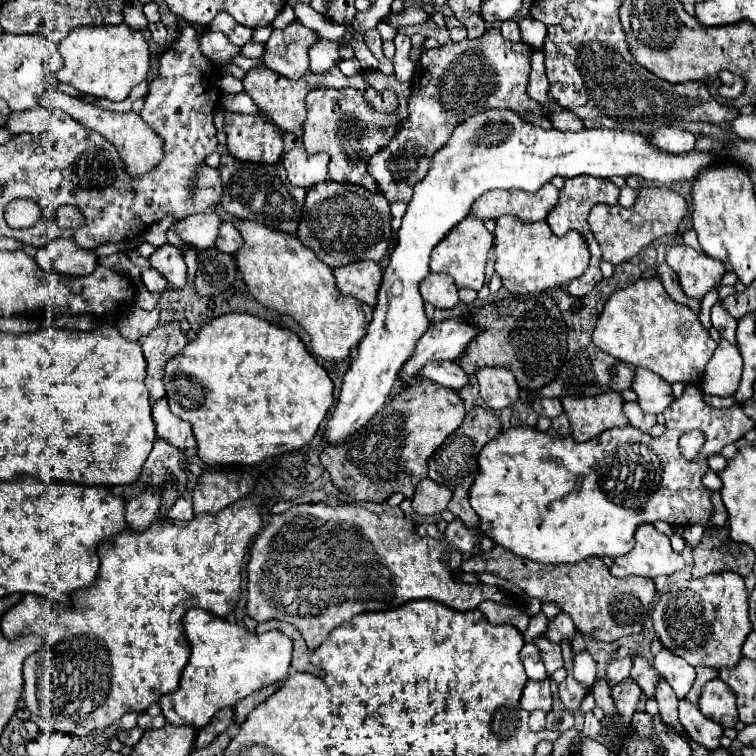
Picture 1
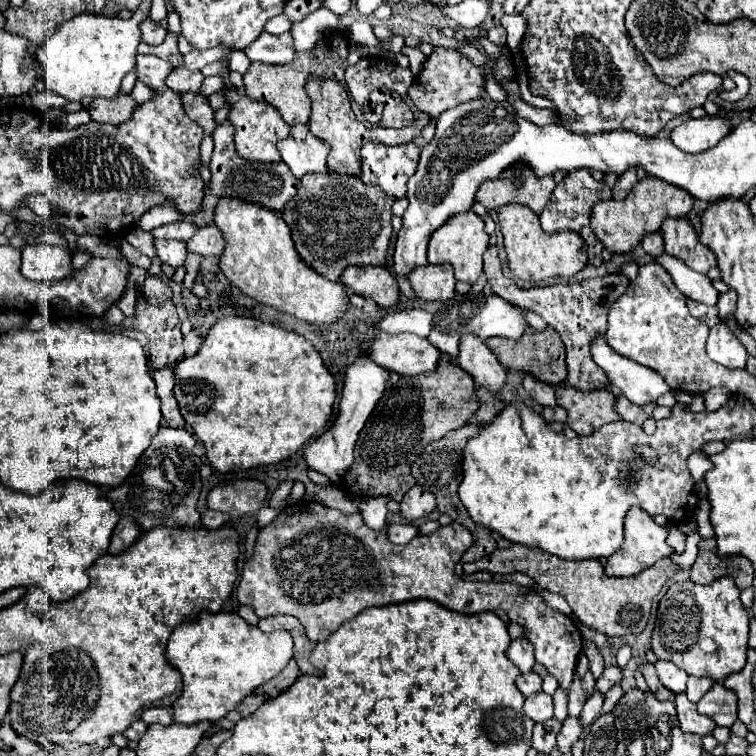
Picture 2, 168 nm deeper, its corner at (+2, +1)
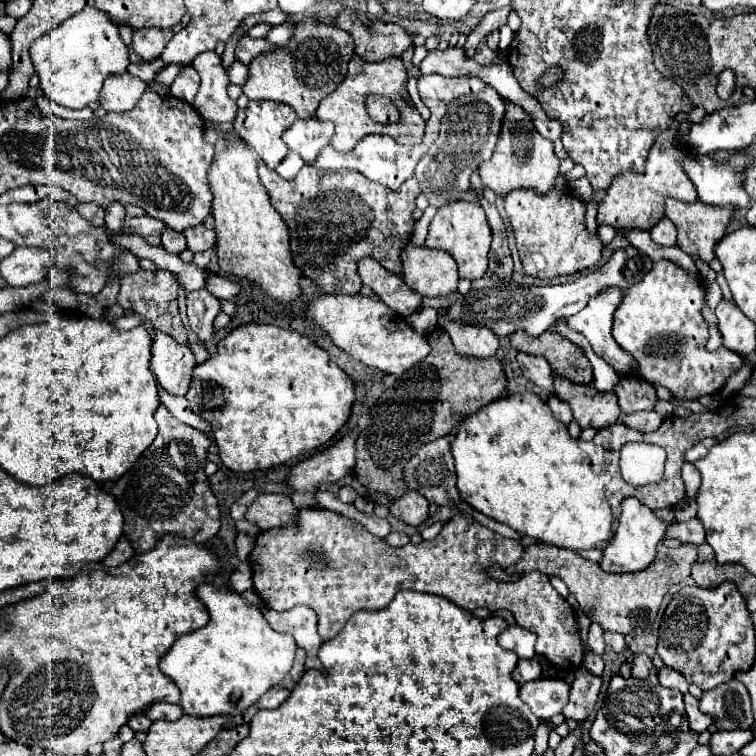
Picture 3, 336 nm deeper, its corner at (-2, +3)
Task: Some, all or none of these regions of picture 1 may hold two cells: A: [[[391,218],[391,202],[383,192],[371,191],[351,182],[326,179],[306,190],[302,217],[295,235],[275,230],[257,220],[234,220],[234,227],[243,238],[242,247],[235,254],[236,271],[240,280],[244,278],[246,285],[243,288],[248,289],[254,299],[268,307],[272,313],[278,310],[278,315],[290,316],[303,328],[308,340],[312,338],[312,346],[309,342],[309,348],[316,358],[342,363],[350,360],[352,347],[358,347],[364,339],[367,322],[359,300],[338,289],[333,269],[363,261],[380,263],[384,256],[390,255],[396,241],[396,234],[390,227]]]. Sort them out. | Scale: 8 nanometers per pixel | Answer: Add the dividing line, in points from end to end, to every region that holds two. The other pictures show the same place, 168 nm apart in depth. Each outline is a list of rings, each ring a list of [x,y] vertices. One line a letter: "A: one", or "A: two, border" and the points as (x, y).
A: two, border (295, 234), (306, 247), (332, 269)

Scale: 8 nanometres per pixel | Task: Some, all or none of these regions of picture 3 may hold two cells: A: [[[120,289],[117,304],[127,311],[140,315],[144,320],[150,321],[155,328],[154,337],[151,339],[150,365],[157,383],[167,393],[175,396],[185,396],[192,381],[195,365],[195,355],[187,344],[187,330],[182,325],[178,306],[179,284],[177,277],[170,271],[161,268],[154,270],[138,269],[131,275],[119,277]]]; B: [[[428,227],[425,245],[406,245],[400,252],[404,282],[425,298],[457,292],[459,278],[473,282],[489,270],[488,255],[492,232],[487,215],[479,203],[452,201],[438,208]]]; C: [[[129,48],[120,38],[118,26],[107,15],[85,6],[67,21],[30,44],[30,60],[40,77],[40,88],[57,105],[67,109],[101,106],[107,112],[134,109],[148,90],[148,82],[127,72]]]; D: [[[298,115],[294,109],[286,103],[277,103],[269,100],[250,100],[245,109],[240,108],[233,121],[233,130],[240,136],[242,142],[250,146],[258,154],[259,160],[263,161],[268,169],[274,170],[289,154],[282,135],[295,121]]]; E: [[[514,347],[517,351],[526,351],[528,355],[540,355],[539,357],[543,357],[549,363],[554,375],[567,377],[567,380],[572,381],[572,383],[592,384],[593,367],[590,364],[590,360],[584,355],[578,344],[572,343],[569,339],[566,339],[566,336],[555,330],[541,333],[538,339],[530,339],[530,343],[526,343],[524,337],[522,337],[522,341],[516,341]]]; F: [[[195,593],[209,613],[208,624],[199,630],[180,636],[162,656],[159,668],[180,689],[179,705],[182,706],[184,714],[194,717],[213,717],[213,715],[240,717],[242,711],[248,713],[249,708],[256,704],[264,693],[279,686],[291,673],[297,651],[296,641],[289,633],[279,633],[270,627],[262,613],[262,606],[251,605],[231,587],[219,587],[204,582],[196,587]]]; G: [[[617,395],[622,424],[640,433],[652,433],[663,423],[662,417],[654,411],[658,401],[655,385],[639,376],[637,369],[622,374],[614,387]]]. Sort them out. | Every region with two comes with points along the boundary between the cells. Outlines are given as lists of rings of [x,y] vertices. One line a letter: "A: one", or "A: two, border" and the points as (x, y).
A: two, border (155, 328), (161, 329), (176, 341), (186, 344)
B: two, border (424, 246), (445, 250), (456, 263), (459, 277)
C: two, border (126, 72), (110, 74), (104, 80), (98, 94), (98, 104)
D: one
E: one
F: one
G: two, border (652, 410), (640, 410), (621, 414)

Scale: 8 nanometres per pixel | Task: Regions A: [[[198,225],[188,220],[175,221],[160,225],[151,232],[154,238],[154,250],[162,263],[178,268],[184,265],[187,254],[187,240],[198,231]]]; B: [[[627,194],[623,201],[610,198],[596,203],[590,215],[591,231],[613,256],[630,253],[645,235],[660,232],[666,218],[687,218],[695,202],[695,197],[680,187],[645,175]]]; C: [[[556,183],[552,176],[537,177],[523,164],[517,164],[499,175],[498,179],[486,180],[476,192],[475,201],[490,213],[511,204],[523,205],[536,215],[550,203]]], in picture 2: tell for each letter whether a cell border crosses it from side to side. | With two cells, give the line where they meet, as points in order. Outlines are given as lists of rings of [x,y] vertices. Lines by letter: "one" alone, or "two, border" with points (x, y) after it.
A: two, border (155, 238), (171, 238), (181, 240), (184, 243)
B: one
C: one

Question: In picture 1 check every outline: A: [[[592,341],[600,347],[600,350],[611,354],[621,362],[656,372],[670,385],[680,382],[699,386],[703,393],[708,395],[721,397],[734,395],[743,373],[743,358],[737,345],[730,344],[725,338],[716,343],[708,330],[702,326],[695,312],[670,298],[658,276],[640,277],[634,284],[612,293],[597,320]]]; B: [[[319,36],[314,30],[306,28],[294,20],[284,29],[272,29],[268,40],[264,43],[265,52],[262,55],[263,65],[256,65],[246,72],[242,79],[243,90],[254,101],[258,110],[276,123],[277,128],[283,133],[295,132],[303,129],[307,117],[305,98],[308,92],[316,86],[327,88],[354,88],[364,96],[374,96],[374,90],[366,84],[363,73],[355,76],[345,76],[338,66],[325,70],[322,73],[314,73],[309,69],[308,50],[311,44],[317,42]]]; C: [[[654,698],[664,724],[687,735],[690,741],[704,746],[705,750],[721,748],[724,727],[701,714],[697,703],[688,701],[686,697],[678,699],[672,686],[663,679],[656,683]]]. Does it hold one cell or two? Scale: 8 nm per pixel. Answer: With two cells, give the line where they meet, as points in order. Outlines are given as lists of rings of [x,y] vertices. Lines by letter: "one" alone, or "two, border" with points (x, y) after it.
A: two, border (717, 343), (705, 365), (703, 377), (699, 385)
B: two, border (262, 65), (290, 79), (297, 79), (309, 69)
C: two, border (679, 699), (677, 718), (684, 733)

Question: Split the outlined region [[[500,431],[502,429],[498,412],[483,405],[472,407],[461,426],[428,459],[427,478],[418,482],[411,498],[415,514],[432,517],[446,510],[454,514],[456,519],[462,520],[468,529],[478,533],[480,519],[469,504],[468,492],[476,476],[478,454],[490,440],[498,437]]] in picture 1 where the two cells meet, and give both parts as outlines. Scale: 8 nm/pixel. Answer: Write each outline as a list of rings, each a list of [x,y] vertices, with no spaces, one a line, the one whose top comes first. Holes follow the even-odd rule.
[[[483,405],[474,406],[467,412],[461,426],[452,432],[428,459],[427,477],[436,481],[437,484],[444,485],[452,492],[447,511],[454,514],[456,519],[462,520],[468,529],[476,533],[479,532],[480,519],[469,504],[468,492],[476,476],[478,454],[490,440],[498,437],[500,431],[502,429],[498,412]]]
[[[423,478],[416,485],[413,498],[411,498],[412,508],[415,514],[425,516],[435,516],[447,511],[447,506],[452,498],[450,489],[430,478]]]

